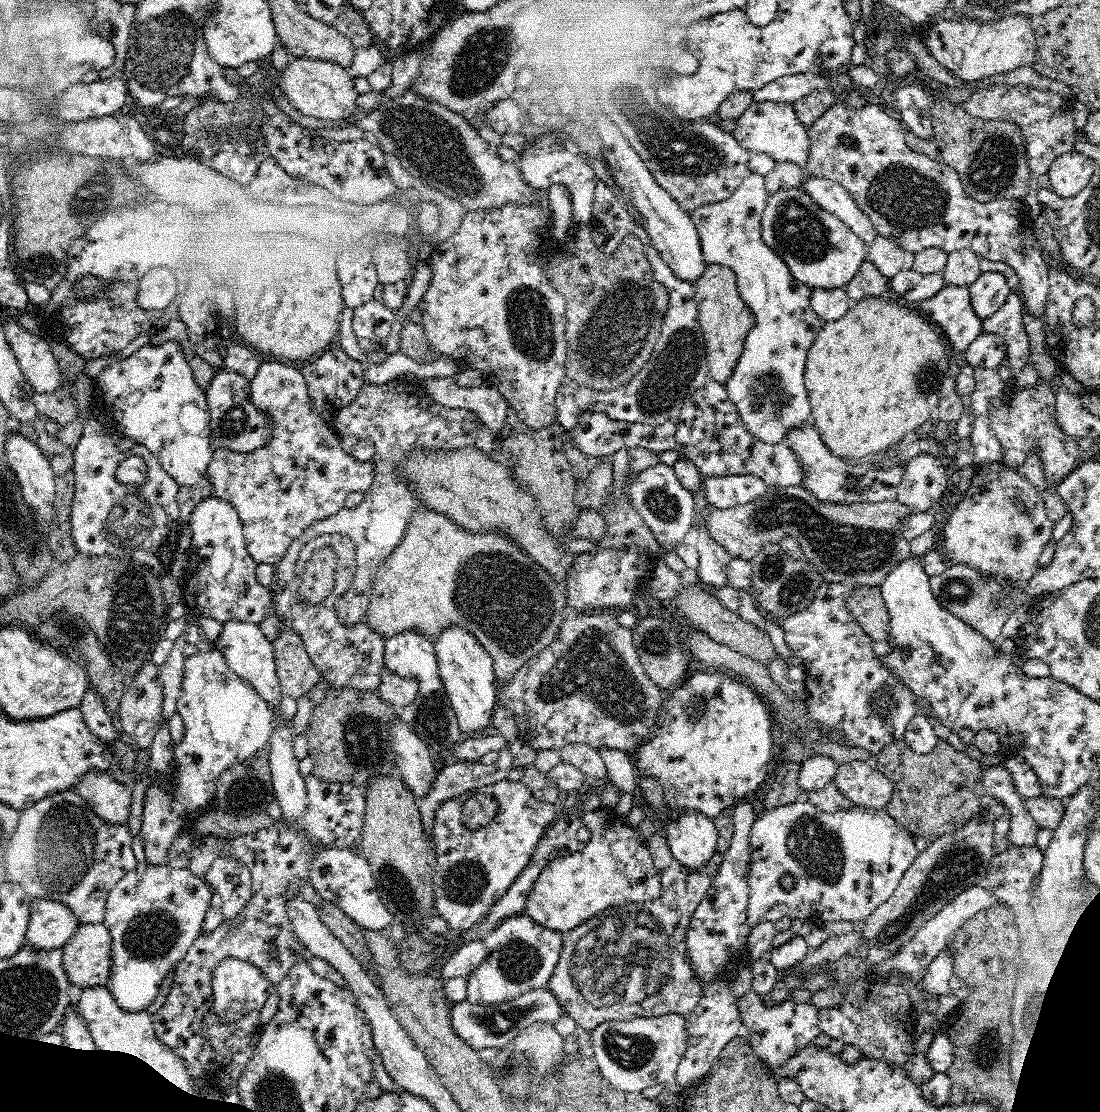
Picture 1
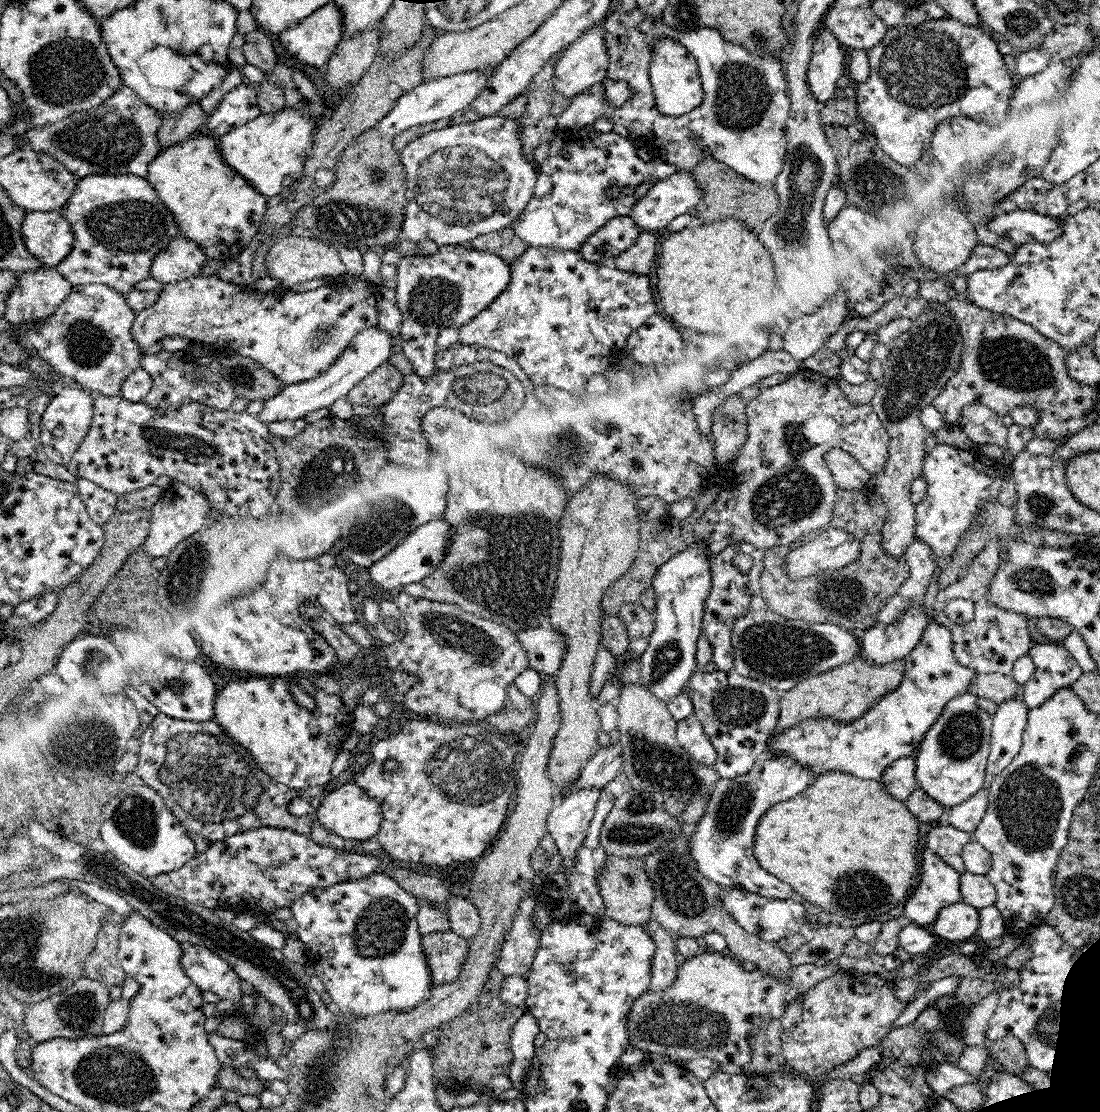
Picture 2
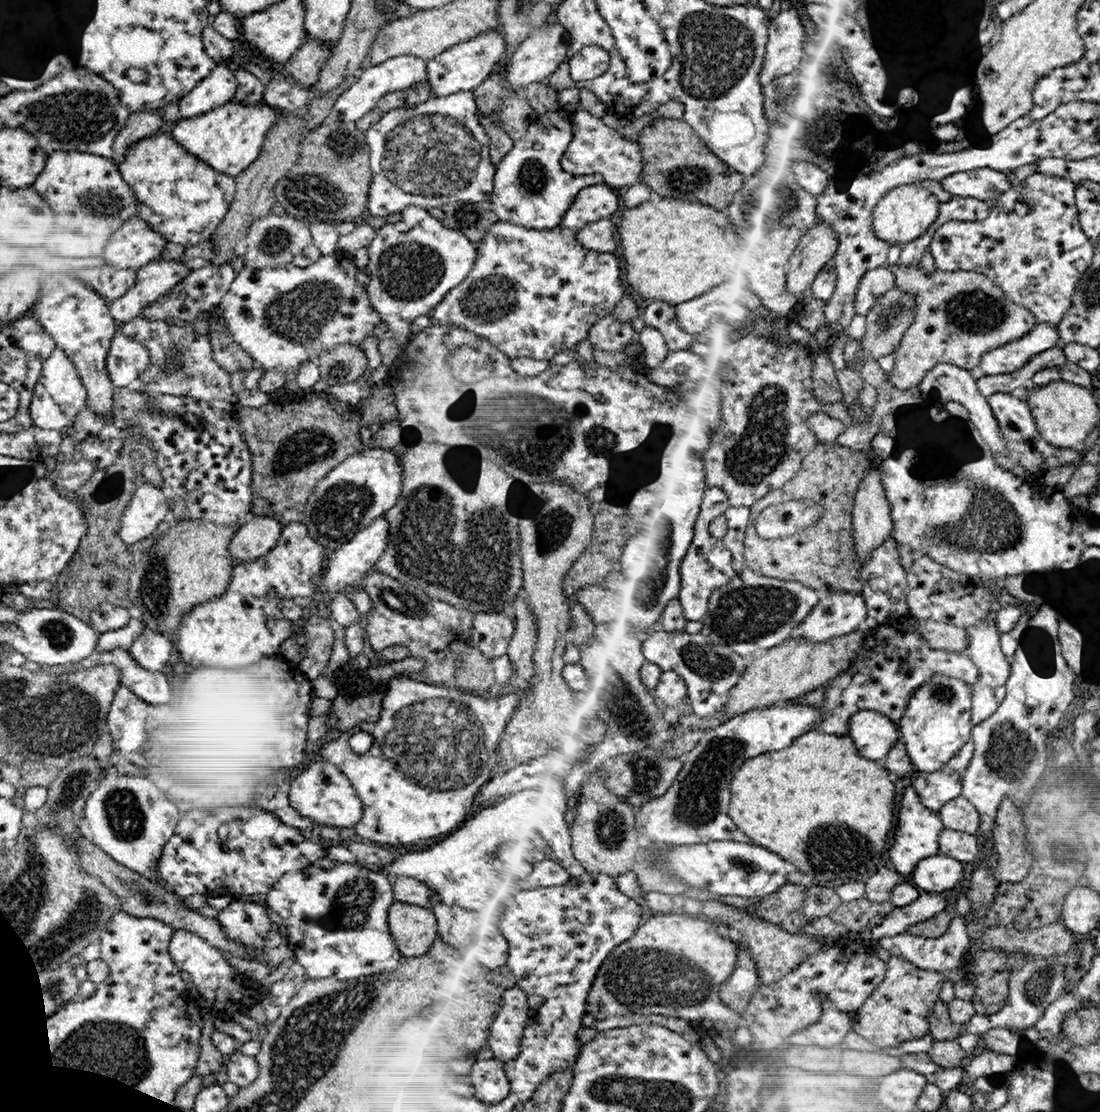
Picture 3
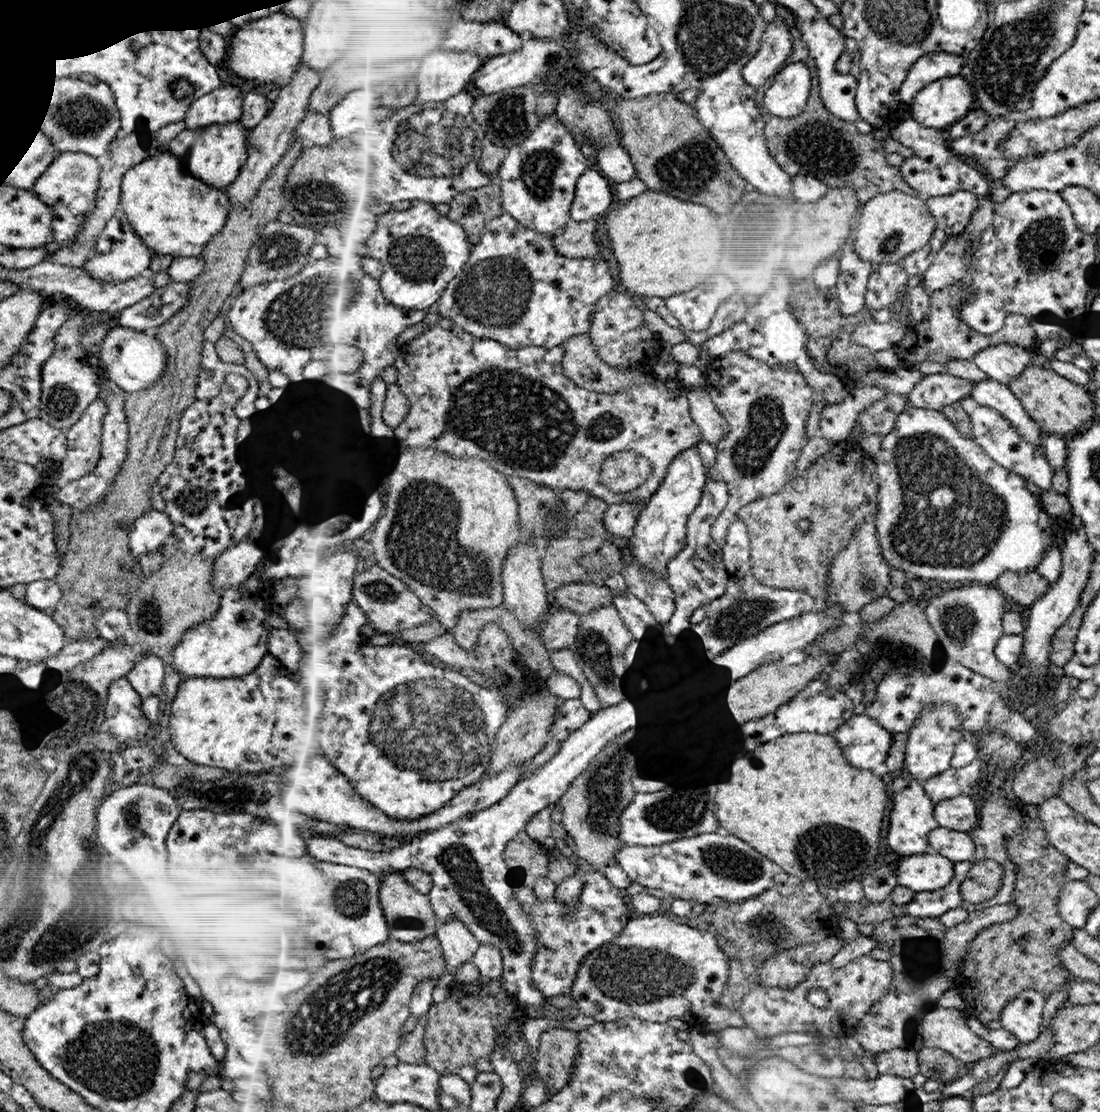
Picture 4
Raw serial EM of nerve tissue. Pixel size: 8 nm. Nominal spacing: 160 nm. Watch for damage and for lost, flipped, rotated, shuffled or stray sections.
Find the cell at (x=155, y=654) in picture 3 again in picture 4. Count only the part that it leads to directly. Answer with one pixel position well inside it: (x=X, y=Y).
(x=147, y=676)

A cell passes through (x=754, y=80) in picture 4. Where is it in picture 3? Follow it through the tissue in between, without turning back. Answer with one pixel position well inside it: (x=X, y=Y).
(x=784, y=51)

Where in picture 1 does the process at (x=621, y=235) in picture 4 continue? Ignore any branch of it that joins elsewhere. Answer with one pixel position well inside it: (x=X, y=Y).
(x=289, y=300)

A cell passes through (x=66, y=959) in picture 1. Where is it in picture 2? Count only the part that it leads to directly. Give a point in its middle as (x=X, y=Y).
(x=40, y=294)

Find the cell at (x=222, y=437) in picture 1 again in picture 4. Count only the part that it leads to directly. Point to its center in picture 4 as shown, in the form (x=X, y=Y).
(x=594, y=197)

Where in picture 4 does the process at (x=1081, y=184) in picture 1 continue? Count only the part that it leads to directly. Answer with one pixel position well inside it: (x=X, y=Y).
(x=1078, y=901)

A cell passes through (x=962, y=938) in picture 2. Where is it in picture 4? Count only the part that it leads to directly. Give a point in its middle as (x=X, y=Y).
(x=926, y=872)

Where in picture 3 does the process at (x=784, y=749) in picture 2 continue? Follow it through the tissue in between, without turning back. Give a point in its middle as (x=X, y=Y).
(x=893, y=662)

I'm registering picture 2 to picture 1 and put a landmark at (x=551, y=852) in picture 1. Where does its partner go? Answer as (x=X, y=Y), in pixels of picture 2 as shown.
(x=294, y=681)

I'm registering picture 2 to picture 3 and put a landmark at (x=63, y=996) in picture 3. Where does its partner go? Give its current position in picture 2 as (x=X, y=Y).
(x=83, y=1014)

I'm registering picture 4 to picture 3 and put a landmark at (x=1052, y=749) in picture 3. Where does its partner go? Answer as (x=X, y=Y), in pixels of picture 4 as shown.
(x=1051, y=749)

